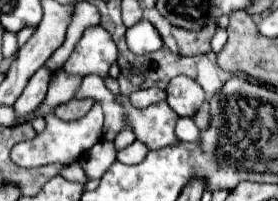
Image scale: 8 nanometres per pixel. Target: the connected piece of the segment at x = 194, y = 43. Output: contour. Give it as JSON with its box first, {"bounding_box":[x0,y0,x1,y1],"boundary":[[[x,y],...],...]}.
{"bounding_box":[172,23,216,55],"boundary":[[[208,23],[202,31],[186,31],[186,29],[176,29],[172,27],[172,37],[178,43],[180,55],[200,55],[200,53],[210,53],[210,41],[216,33],[216,25]]]}

